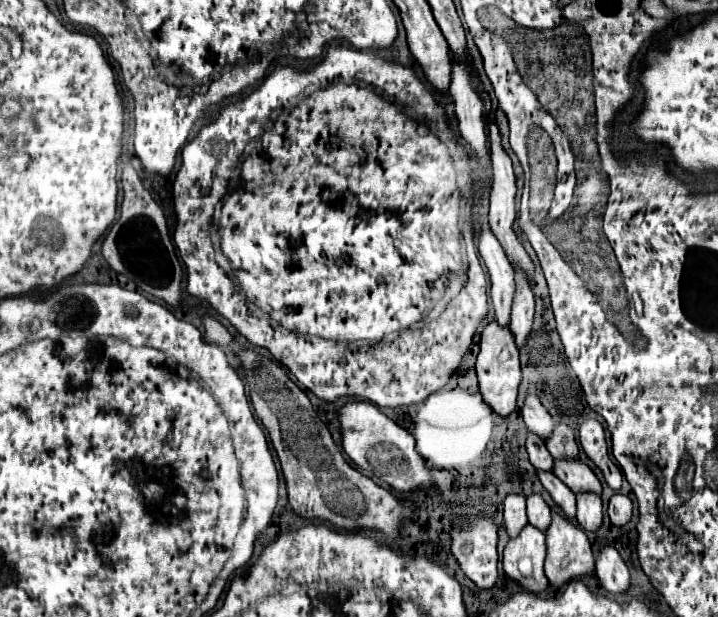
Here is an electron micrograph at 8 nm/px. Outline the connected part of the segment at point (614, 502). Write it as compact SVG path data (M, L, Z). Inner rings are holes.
M616 493L616 495L610 499L608 515L610 515L612 525L624 527L624 525L630 523L630 519L632 519L632 501L630 501L626 495Z

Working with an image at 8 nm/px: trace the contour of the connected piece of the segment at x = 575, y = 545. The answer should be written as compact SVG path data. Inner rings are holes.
M552 513L550 531L546 531L546 577L552 587L560 589L564 583L594 575L594 555L590 541L582 529L578 529L566 517Z

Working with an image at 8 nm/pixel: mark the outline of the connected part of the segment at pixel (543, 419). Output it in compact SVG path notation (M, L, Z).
M530 395L524 403L524 409L522 409L522 417L524 417L524 423L528 427L530 433L538 435L544 443L550 439L552 431L554 431L554 421L552 417L548 415L548 411L542 407L542 403L538 401L536 395Z

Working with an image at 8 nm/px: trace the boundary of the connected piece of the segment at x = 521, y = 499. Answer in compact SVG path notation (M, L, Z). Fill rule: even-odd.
M508 495L504 501L504 527L508 537L514 539L526 527L526 497L524 495Z

